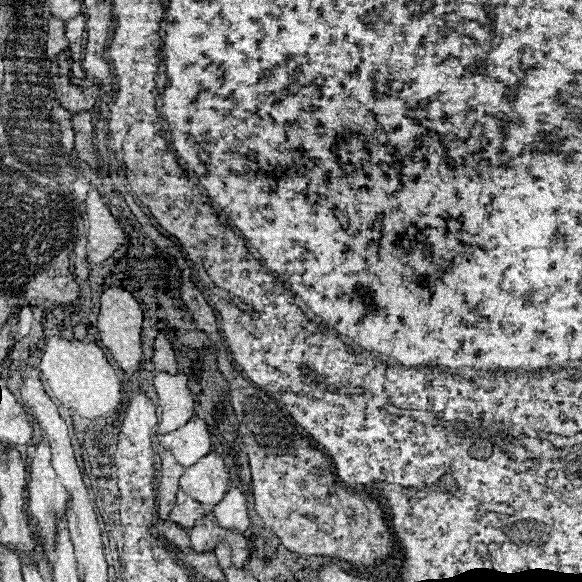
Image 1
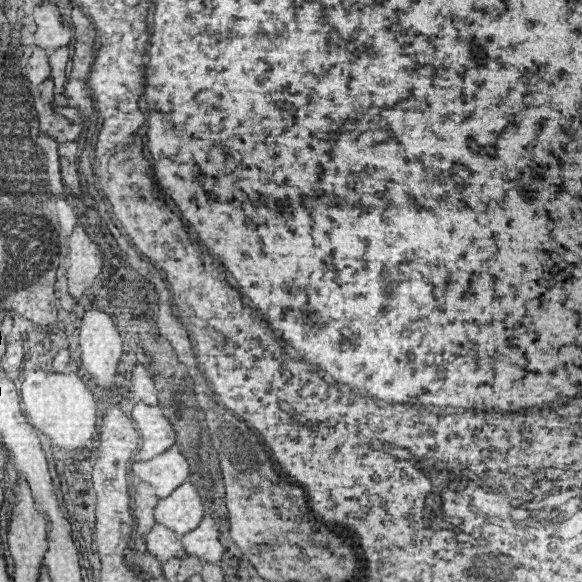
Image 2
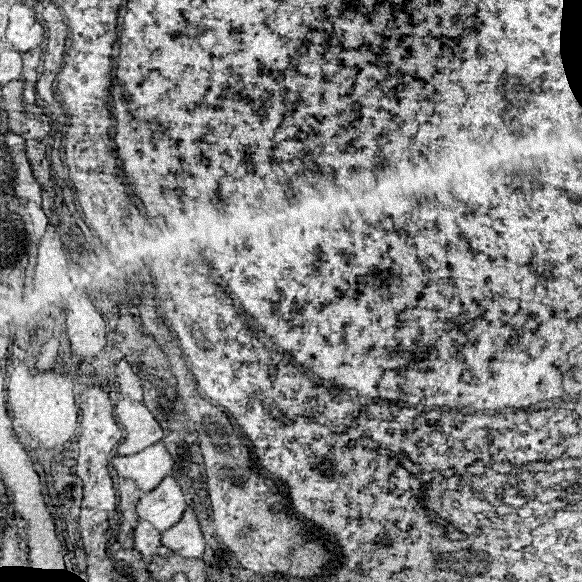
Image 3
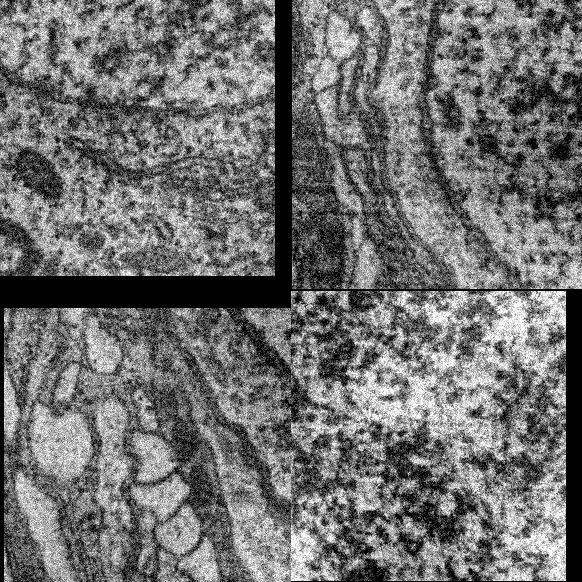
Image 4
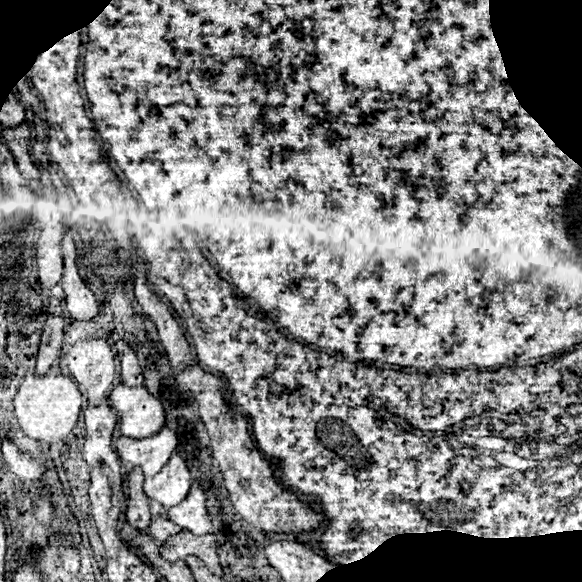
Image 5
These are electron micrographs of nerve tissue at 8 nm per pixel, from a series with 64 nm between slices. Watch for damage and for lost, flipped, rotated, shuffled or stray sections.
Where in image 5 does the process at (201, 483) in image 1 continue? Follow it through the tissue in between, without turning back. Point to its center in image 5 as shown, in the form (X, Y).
(170, 486)

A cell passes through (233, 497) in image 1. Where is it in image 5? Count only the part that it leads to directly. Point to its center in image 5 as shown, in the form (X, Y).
(192, 514)

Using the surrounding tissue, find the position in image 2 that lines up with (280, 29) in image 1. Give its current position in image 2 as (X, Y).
(268, 58)

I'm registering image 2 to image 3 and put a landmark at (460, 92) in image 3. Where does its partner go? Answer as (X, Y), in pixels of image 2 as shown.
(487, 91)

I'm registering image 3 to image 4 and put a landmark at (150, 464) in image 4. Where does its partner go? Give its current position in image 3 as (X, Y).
(132, 440)

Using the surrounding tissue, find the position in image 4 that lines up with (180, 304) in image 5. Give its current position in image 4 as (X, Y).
(199, 357)

